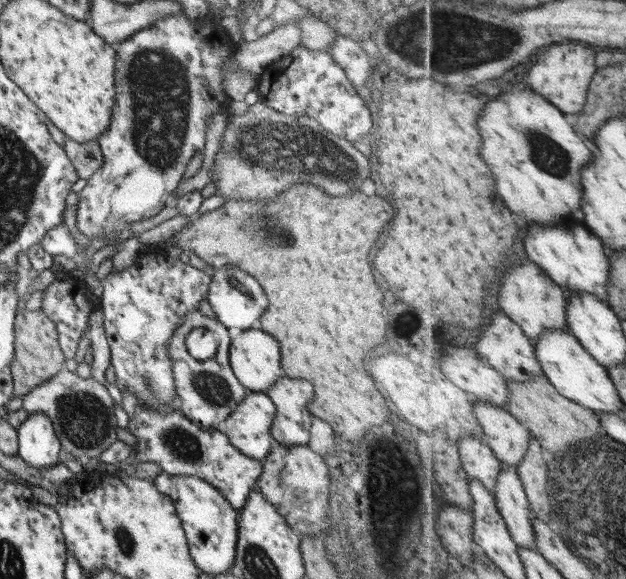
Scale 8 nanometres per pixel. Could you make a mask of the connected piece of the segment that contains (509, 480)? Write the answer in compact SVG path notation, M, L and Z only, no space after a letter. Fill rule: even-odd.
M503 463L494 494L500 513L519 547L536 550L534 511L517 469Z

